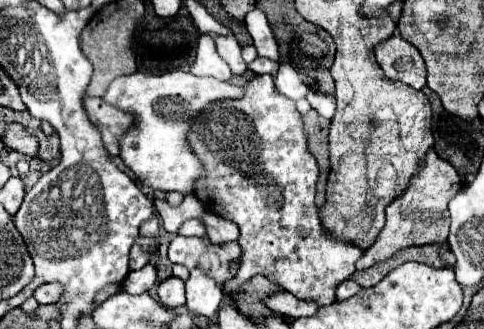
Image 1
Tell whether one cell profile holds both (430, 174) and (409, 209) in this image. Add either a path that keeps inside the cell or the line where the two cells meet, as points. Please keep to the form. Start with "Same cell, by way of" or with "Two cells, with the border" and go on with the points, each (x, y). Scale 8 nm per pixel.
Same cell, by way of (424, 192)

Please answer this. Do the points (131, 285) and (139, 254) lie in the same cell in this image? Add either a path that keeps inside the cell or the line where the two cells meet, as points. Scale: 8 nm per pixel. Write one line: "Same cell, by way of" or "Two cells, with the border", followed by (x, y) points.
Two cells, with the border (131, 271), (136, 271), (140, 268), (144, 268), (144, 266), (147, 266), (149, 263)

